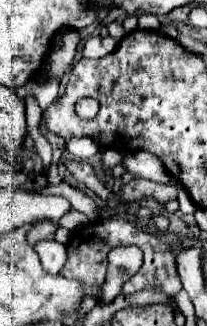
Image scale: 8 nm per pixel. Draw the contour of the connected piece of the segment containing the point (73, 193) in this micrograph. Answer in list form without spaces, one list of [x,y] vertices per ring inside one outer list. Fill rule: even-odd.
[[[61,182],[58,185],[46,186],[44,188],[36,190],[35,193],[62,196],[70,202],[74,210],[85,214],[90,222],[98,220],[98,207],[94,203],[94,201],[90,197],[88,197],[83,191],[69,185],[68,183]]]

